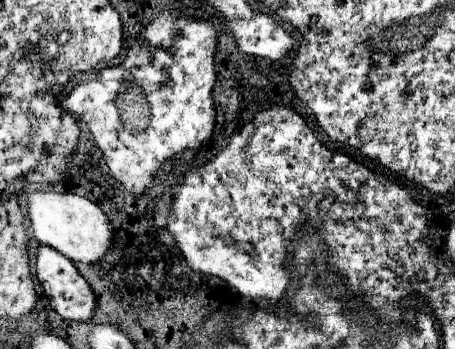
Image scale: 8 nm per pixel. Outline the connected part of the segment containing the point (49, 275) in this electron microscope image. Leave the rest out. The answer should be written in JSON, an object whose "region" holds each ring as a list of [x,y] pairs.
{"region":[[[41,246],[37,254],[37,278],[45,286],[45,296],[51,300],[51,306],[59,316],[65,320],[75,320],[75,322],[91,322],[95,308],[97,308],[97,298],[93,296],[93,290],[89,282],[77,272],[75,264],[55,252],[49,246]]]}

